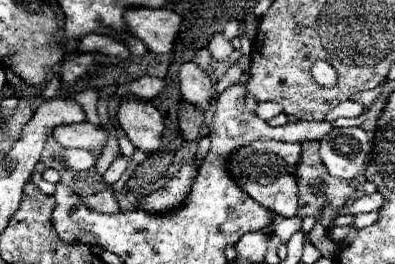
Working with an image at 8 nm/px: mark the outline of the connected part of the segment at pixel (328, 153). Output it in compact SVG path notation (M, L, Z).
M334 127L320 141L318 153L330 175L352 179L368 161L370 139L360 127Z

